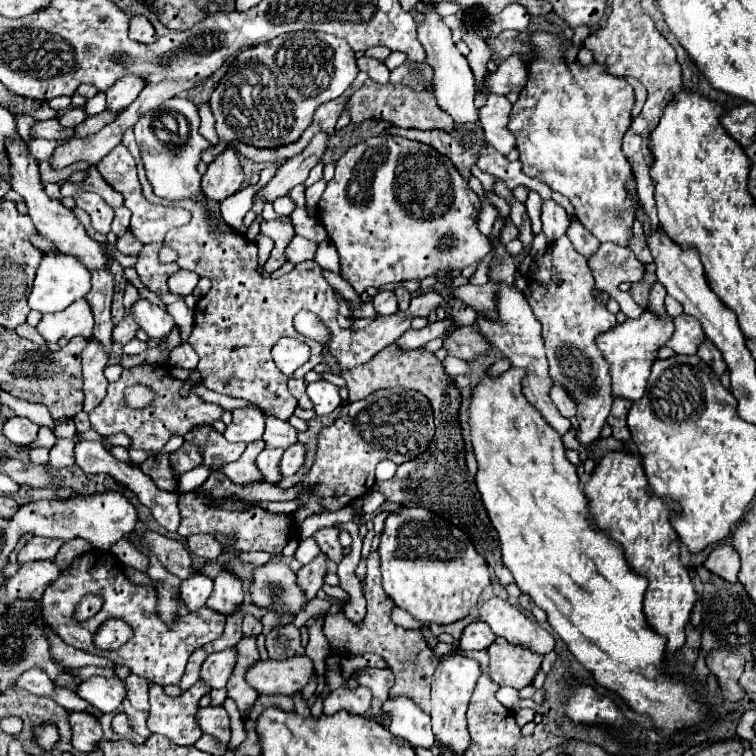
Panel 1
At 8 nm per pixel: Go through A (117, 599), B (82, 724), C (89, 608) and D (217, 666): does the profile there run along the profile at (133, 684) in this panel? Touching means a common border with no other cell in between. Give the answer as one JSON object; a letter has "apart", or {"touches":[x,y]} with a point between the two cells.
{"A":{"touches":[142,677]},"B":"apart","C":"apart","D":"apart"}

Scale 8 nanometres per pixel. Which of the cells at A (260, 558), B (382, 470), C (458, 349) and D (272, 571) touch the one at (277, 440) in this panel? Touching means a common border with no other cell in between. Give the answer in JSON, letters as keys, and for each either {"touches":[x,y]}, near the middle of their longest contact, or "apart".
{"A":"apart","B":"apart","C":"apart","D":"apart"}

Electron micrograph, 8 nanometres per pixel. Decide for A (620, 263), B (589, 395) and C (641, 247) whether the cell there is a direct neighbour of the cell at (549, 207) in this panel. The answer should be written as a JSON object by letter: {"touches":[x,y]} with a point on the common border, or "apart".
{"A":"apart","B":{"touches":[559,238]},"C":"apart"}

